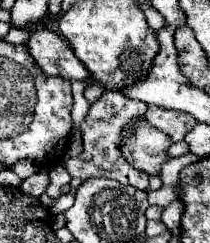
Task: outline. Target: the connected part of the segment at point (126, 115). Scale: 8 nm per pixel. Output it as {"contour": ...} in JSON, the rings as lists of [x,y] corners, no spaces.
{"contour":[[[118,91],[104,93],[90,107],[86,119],[80,123],[80,133],[82,133],[82,139],[84,139],[84,153],[78,155],[78,157],[64,157],[66,171],[72,177],[78,177],[82,181],[86,181],[90,177],[106,177],[106,179],[114,179],[122,185],[132,185],[136,189],[148,189],[148,173],[138,171],[132,165],[128,165],[128,161],[122,157],[122,153],[118,149],[122,127],[126,123],[130,123],[134,117],[144,117],[146,109],[148,109],[146,103],[136,101],[136,99],[128,99]]]}

